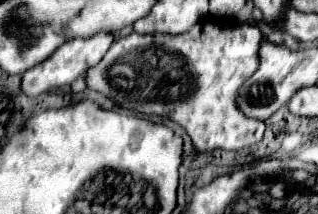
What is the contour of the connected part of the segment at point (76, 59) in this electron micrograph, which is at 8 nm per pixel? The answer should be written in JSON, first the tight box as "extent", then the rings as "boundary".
{"extent":[21,32,115,96],"boundary":[[[95,32],[93,36],[87,36],[87,38],[71,38],[71,40],[63,42],[45,62],[33,66],[31,70],[27,70],[23,74],[21,90],[27,96],[39,96],[51,88],[69,86],[73,80],[77,80],[81,74],[85,74],[87,68],[95,66],[105,56],[105,52],[111,48],[113,40],[115,40],[115,36],[111,32]]]}

